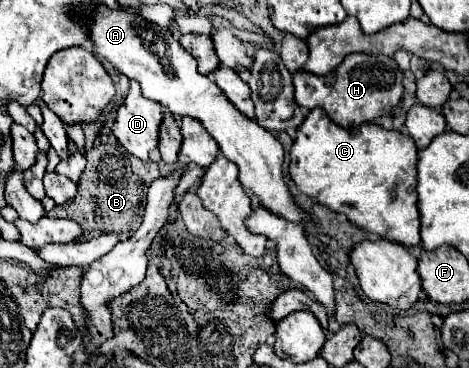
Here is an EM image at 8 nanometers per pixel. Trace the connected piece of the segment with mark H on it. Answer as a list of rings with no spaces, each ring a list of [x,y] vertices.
[[[348,54],[344,62],[328,76],[298,70],[294,76],[296,102],[304,108],[324,108],[326,114],[342,128],[354,128],[364,122],[376,122],[382,114],[390,114],[402,98],[402,78],[396,62],[388,56]]]

